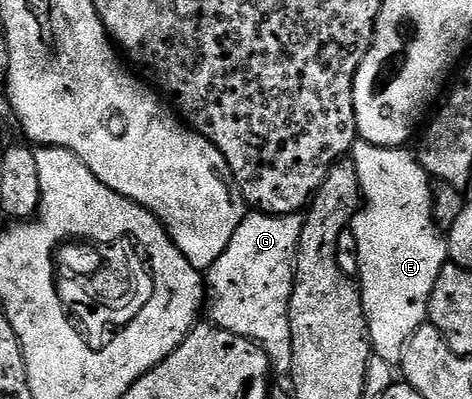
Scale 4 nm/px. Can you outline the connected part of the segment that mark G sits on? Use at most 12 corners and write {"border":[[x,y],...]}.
{"border":[[245,212],[206,271],[211,324],[294,363],[300,213]]}

